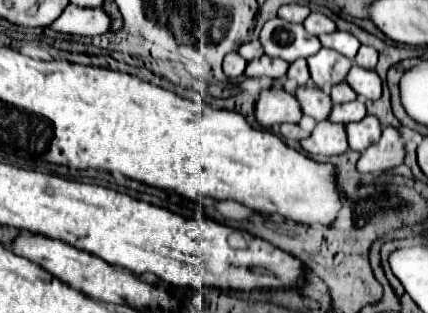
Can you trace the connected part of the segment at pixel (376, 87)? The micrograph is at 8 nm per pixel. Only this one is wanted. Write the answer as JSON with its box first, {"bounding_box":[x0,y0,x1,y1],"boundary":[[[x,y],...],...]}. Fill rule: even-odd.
{"bounding_box":[346,64,382,100],"boundary":[[[354,64],[346,76],[346,82],[350,84],[350,88],[368,98],[368,100],[378,100],[380,94],[382,94],[382,82],[378,78],[378,74],[374,70],[366,70],[366,68],[360,68],[358,64]]]}

